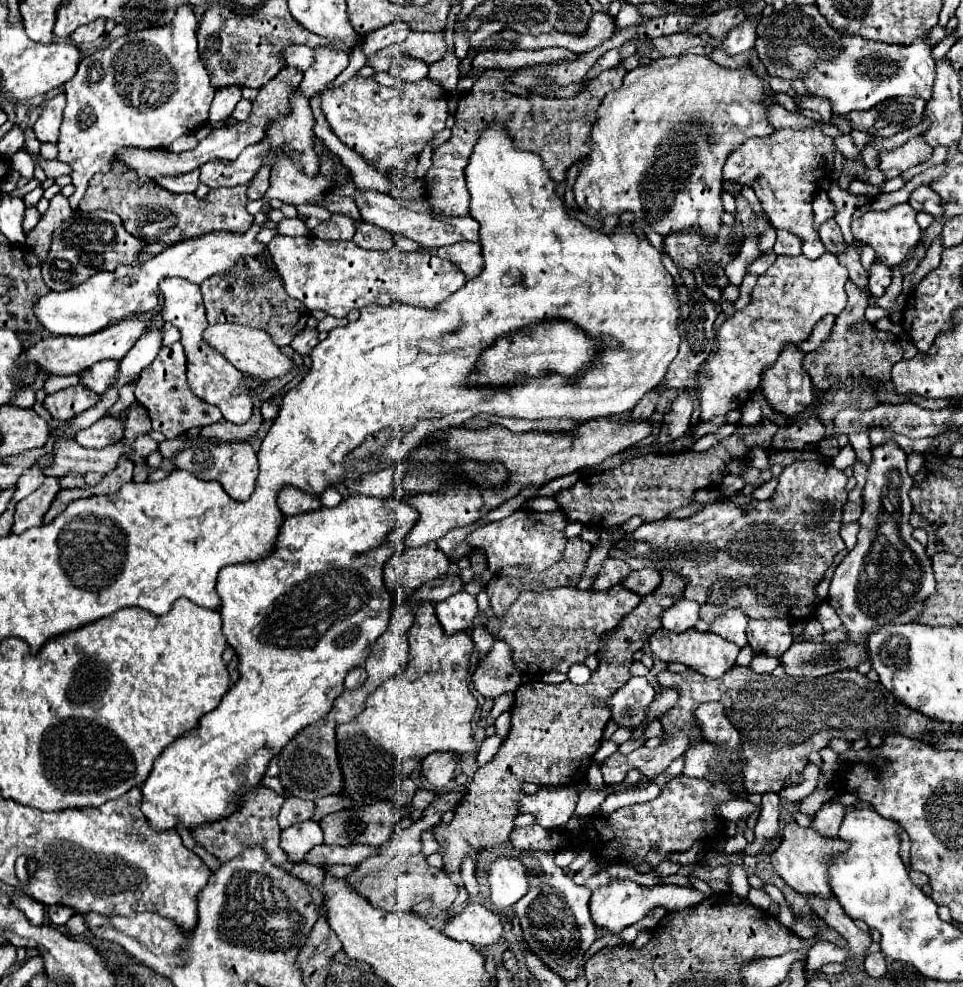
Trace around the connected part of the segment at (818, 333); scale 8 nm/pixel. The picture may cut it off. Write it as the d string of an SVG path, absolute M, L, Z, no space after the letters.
M823 317L823 321L819 321L819 323L815 325L813 333L809 335L809 339L803 341L803 343L799 343L797 347L799 347L803 353L809 353L809 351L817 349L819 343L823 343L823 339L825 339L827 335L831 335L833 323L835 323L835 317Z

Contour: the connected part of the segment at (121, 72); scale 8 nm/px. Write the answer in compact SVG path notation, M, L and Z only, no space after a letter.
M189 5L179 7L171 25L153 27L143 31L131 31L123 37L117 37L107 49L85 57L79 63L79 69L71 81L65 83L67 107L63 113L61 133L59 133L59 155L57 159L69 163L73 173L75 193L71 195L71 207L77 209L89 179L95 173L109 173L111 163L117 161L121 149L157 149L167 147L177 137L195 131L207 121L215 89L211 89L209 73L199 61L197 51L197 19Z

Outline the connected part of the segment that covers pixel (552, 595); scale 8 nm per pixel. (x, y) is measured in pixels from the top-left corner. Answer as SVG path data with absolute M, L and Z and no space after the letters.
M617 585L611 591L579 591L577 587L559 587L549 589L547 593L521 593L505 619L493 617L485 627L493 633L495 639L503 639L511 645L513 661L521 669L521 673L531 677L539 677L549 669L567 673L571 665L583 663L585 657L595 655L599 649L601 633L613 629L629 611L633 611L641 603L641 599L641 595L631 593L623 585Z

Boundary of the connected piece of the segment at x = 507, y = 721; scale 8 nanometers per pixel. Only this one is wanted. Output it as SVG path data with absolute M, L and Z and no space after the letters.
M505 711L503 715L499 715L497 721L495 721L495 727L497 727L497 735L501 735L505 739L511 731L511 713Z

